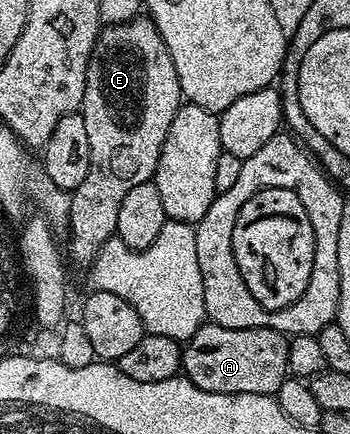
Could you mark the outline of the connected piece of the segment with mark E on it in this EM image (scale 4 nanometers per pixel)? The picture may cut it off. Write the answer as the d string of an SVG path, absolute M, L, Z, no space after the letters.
M138 16L132 18L129 22L120 22L114 26L106 25L101 33L97 35L97 42L93 46L93 51L89 57L87 64L87 84L83 92L83 100L79 113L83 116L83 120L87 124L87 144L89 145L89 167L87 168L87 176L83 179L83 184L79 184L79 188L71 191L69 198L69 213L67 221L69 221L69 230L73 235L69 238L69 250L73 253L73 258L77 262L92 263L93 259L103 248L103 244L108 238L114 237L119 224L119 204L123 204L123 196L127 196L127 192L131 192L131 188L135 188L135 184L143 184L152 179L153 173L157 171L159 164L159 156L163 148L163 140L167 140L167 128L171 128L171 120L175 120L175 112L183 104L183 95L179 88L179 76L175 76L175 64L171 60L171 52L167 52L167 44L163 44L163 36L159 32L159 28L153 19L148 16Z

